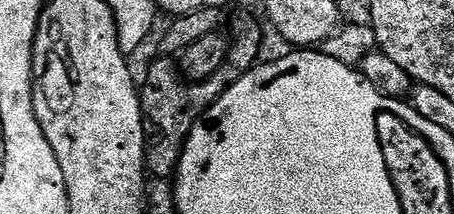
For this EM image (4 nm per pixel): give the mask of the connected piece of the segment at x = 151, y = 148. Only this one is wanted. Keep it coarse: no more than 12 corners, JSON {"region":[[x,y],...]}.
{"region":[[234,26],[208,80],[141,83],[146,168],[173,179],[204,112],[259,61],[262,30]]}

